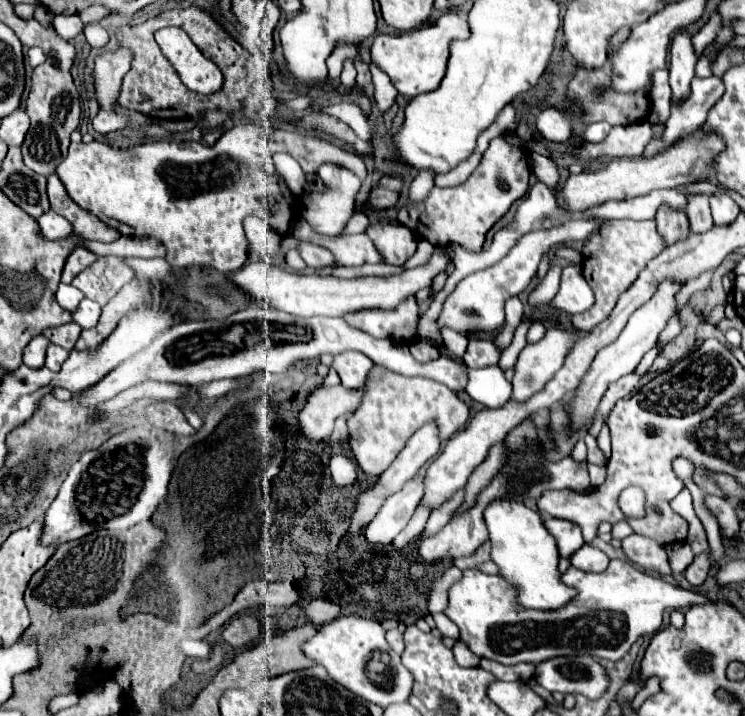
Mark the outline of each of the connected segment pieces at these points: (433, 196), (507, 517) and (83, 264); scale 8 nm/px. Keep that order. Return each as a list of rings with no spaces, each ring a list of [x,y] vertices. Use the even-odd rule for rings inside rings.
[[[503,136],[493,138],[489,142],[489,148],[485,150],[481,164],[473,170],[473,174],[459,186],[453,188],[431,188],[429,196],[413,202],[407,200],[399,212],[397,220],[401,226],[421,222],[427,228],[433,230],[433,238],[421,236],[425,240],[431,240],[431,244],[445,248],[449,244],[461,246],[469,252],[481,252],[481,240],[485,242],[485,234],[489,228],[509,210],[509,206],[517,200],[523,198],[527,188],[529,188],[529,152],[523,150],[521,146],[515,146],[507,142]],[[497,178],[507,178],[509,190],[501,190],[497,186]]]
[[[495,500],[485,508],[485,526],[489,530],[491,560],[499,568],[499,578],[511,584],[517,592],[517,604],[531,610],[553,612],[567,606],[577,590],[563,584],[559,572],[559,550],[555,538],[545,528],[541,516],[529,510],[523,502]]]
[[[75,248],[69,256],[67,256],[67,262],[65,262],[65,268],[63,268],[63,278],[61,282],[65,284],[71,284],[71,280],[83,272],[85,268],[89,268],[93,262],[97,260],[97,256],[85,248]]]

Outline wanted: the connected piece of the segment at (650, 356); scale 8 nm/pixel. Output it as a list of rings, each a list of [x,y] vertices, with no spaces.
[[[652,348],[643,356],[640,363],[636,367],[635,372],[639,374],[641,377],[643,377],[648,372],[656,357],[657,348]]]

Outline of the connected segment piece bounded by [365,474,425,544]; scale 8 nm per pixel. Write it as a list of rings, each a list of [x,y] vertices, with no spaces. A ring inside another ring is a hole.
[[[419,474],[403,484],[403,488],[391,494],[373,522],[367,526],[365,536],[371,544],[389,544],[407,526],[417,504],[425,496],[425,476]]]

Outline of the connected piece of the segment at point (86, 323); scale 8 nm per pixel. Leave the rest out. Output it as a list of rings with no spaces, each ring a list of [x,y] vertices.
[[[83,298],[79,308],[73,312],[73,320],[81,324],[81,328],[97,326],[97,318],[99,318],[99,306],[89,298]]]

